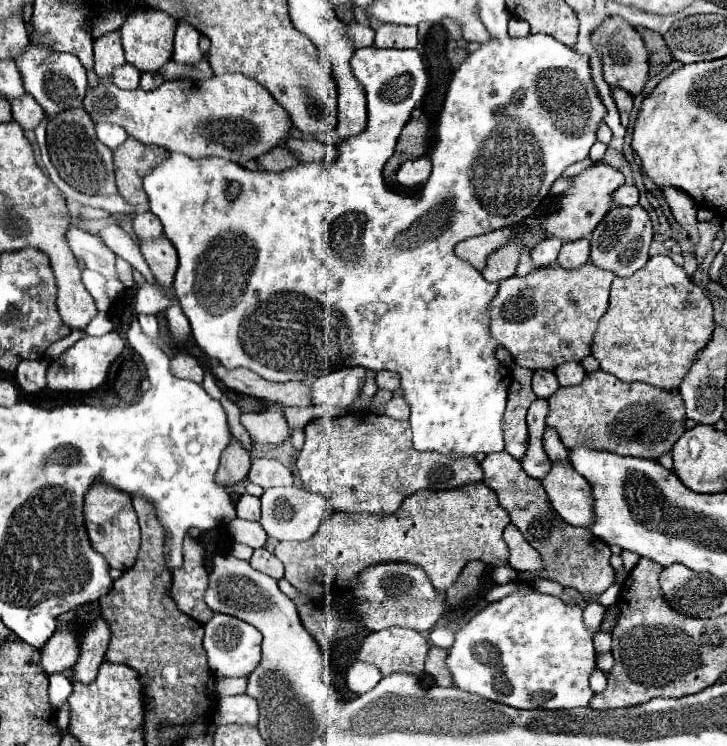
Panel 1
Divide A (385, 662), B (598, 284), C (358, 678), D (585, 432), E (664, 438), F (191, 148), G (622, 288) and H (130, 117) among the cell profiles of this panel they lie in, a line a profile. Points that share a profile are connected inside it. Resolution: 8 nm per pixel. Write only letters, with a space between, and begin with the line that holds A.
A
B
C
D E
F H
G

